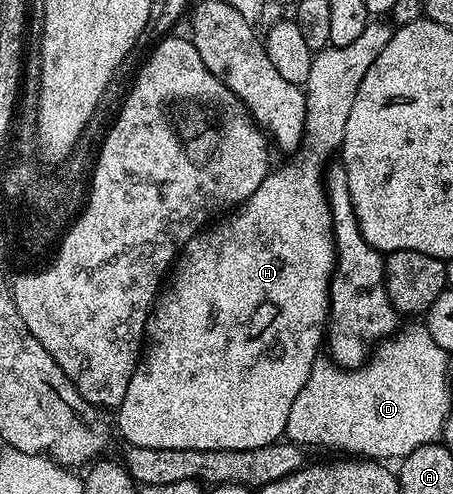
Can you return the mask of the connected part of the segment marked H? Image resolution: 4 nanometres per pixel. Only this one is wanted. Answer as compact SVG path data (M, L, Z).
M381 19L370 20L368 27L363 31L363 35L359 35L359 39L355 39L355 43L347 43L347 47L326 47L314 56L311 63L311 75L307 75L303 86L305 91L305 136L303 144L292 154L293 157L286 165L281 165L270 171L263 179L263 183L259 183L259 187L255 187L255 191L242 204L236 206L224 218L226 219L222 225L214 224L212 228L206 227L201 230L197 236L192 237L190 241L181 250L175 264L171 269L171 281L173 277L173 285L166 284L162 288L158 298L153 303L152 310L149 314L149 321L145 325L145 335L147 344L144 346L143 352L137 363L137 370L131 375L131 383L127 383L127 395L123 395L121 404L116 406L117 413L117 429L126 437L129 445L138 445L139 447L155 447L156 449L198 449L199 451L207 451L208 449L258 449L264 445L271 445L280 442L285 437L285 428L287 427L287 411L291 411L291 403L295 403L295 395L299 395L299 391L303 391L303 383L307 383L307 379L313 370L313 364L319 360L320 351L323 349L323 342L327 337L327 322L329 320L329 285L333 279L333 271L337 263L337 238L333 236L333 211L329 207L329 195L325 191L325 179L327 176L327 166L330 164L329 156L336 154L340 150L343 143L343 135L347 127L347 119L351 119L351 107L355 107L355 95L359 91L359 83L363 83L363 75L367 75L367 71L371 71L371 67L375 63L375 59L379 59L379 51L383 51L383 47L387 47L387 43L393 38L393 29L385 26Z

